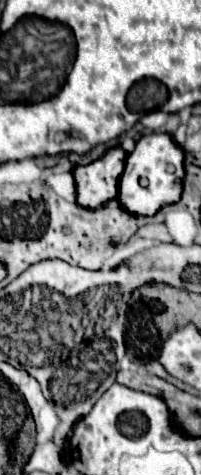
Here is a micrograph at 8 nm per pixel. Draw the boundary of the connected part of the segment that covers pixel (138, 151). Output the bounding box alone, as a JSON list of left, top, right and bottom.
[118,134,184,216]

